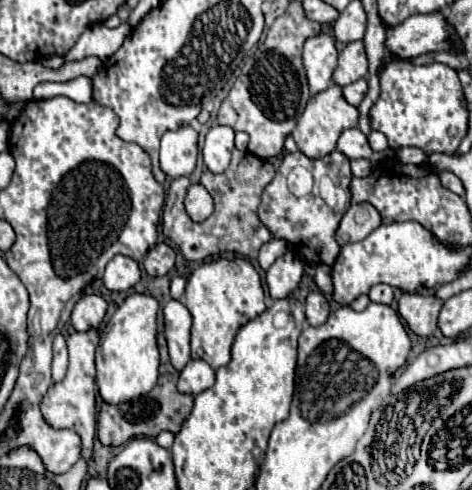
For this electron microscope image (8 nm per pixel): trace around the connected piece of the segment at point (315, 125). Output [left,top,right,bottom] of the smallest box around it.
[291,85,359,159]

